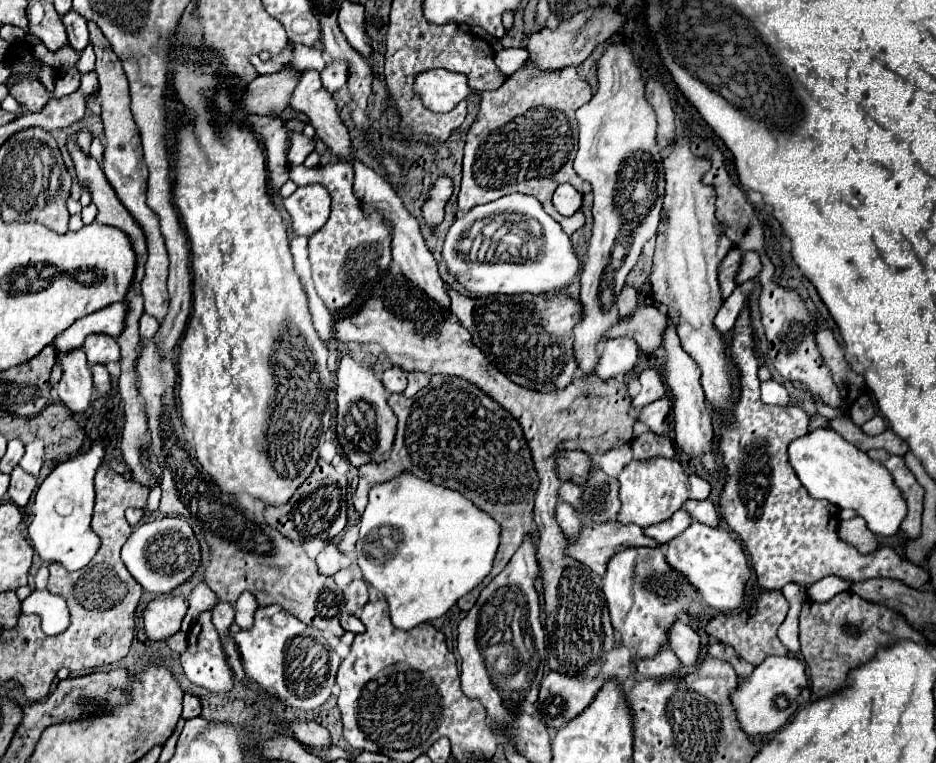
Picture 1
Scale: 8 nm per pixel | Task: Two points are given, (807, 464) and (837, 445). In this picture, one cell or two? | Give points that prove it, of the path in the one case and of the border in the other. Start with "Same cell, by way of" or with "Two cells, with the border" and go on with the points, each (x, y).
Same cell, by way of (809, 464)

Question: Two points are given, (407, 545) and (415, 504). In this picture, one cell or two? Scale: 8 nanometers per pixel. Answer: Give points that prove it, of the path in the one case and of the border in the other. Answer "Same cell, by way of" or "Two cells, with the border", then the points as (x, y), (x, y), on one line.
Same cell, by way of (408, 523)

